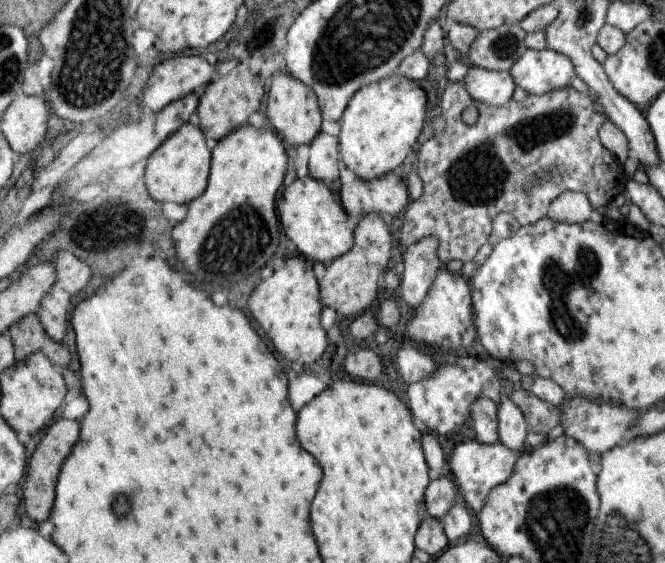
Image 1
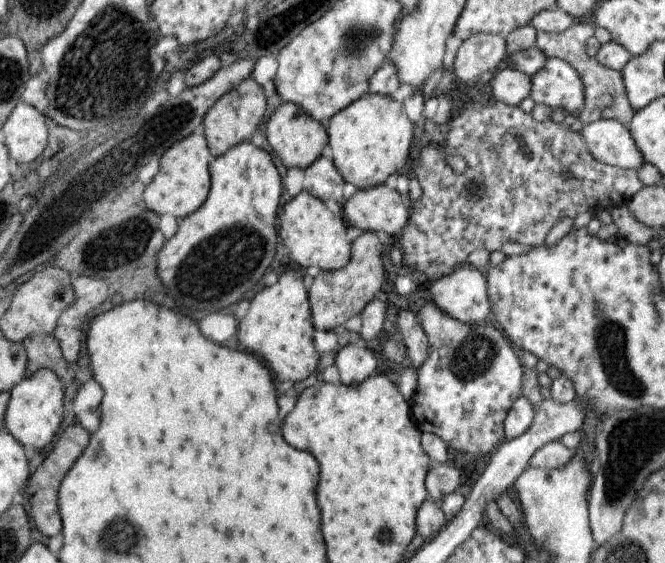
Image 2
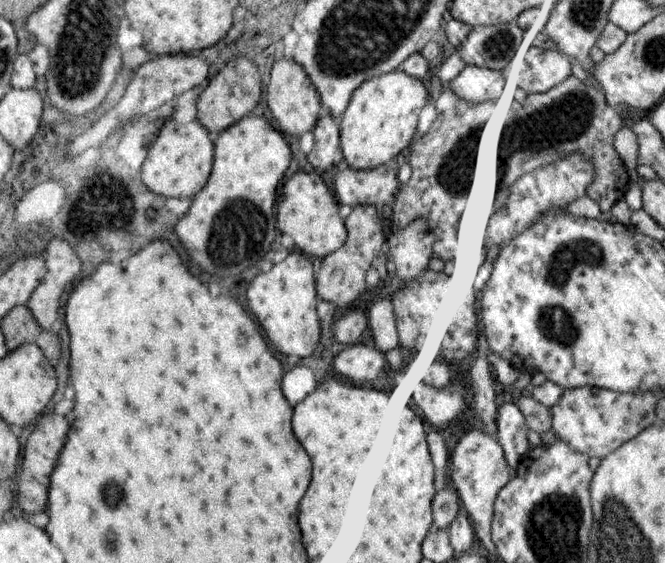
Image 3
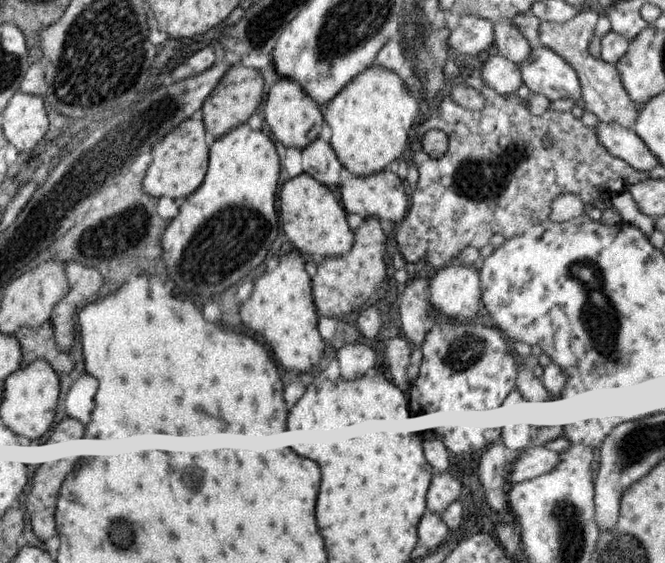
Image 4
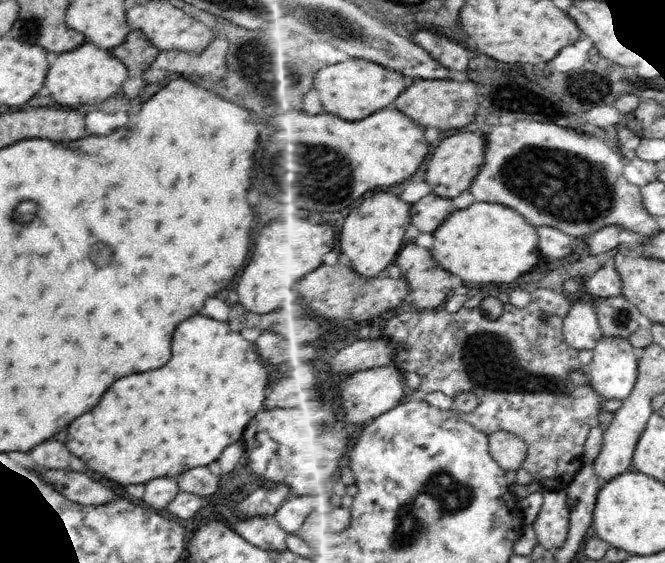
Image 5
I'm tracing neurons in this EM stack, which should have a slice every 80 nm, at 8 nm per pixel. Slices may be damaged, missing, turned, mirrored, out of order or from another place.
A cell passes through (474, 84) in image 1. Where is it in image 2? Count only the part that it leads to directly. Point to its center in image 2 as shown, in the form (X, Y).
(511, 86)

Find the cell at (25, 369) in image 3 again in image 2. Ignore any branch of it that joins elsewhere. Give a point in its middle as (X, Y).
(35, 414)

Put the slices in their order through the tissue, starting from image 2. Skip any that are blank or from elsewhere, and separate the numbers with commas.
2, 4, 5, 1, 3

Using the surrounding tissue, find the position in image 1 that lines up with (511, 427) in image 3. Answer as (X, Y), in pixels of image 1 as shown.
(506, 425)

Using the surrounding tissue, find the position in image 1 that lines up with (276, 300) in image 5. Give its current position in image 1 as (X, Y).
(317, 340)

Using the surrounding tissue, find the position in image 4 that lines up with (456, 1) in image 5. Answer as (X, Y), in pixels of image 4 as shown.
(148, 32)

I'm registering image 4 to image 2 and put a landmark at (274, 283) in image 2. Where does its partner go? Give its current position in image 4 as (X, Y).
(273, 272)

